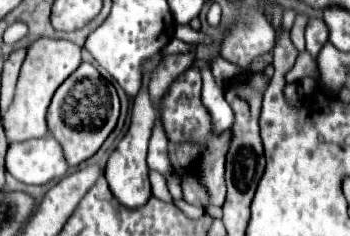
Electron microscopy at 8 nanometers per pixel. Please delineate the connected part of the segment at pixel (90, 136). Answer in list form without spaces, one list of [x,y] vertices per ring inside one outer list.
[[[83,62],[53,94],[47,110],[47,126],[53,138],[61,144],[69,166],[77,166],[91,158],[105,138],[111,134],[119,118],[119,98],[115,86],[107,82],[93,64]]]

